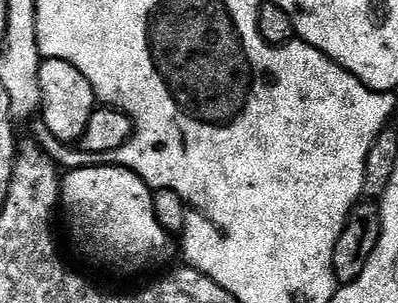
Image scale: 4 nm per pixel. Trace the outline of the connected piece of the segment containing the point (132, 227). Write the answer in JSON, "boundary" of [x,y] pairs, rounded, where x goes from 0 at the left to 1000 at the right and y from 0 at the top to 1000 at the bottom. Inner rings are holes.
{"boundary":[[[231,538],[211,558],[188,558],[181,571],[158,571],[148,657],[156,700],[168,700],[168,743],[188,779],[188,795],[239,861],[259,875],[291,875],[299,888],[369,888],[387,861],[399,861],[430,822],[432,772],[394,736],[384,710],[384,627],[334,564],[291,545]]]}

